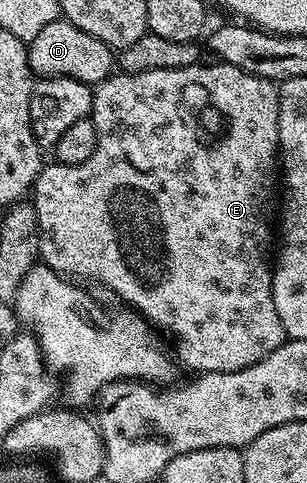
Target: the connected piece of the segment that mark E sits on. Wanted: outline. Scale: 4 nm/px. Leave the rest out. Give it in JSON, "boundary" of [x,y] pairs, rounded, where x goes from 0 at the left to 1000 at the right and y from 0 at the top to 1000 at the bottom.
{"boundary":[[[642,133],[606,141],[541,141],[537,145],[492,145],[489,149],[450,149],[446,153],[410,153],[401,149],[368,149],[339,164],[336,170],[309,172],[300,190],[300,232],[296,246],[306,265],[319,273],[319,298],[306,306],[306,323],[251,344],[202,344],[192,340],[147,342],[124,366],[111,387],[111,424],[124,447],[124,472],[130,474],[130,530],[127,540],[140,549],[160,551],[182,567],[202,567],[235,580],[277,576],[287,584],[316,584],[326,592],[342,592],[365,609],[381,609],[394,617],[407,636],[427,638],[456,656],[482,660],[511,685],[537,683],[547,692],[564,692],[577,700],[570,739],[590,760],[616,758],[635,770],[671,774],[746,774],[765,766],[801,762],[814,754],[840,754],[893,720],[915,716],[932,706],[932,694],[919,679],[919,663],[906,663],[906,638],[893,638],[893,605],[886,602],[886,561],[893,557],[893,437],[906,427],[906,313],[912,306],[912,284],[906,282],[906,232],[912,230],[912,197],[902,172],[827,157],[814,149],[788,149],[788,141],[733,137],[726,133],[691,133],[704,137],[664,137]]]}

